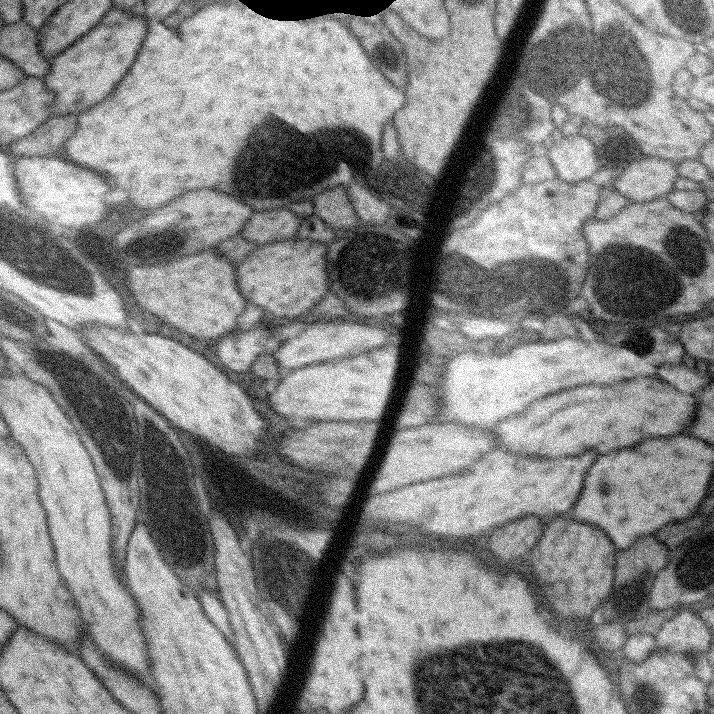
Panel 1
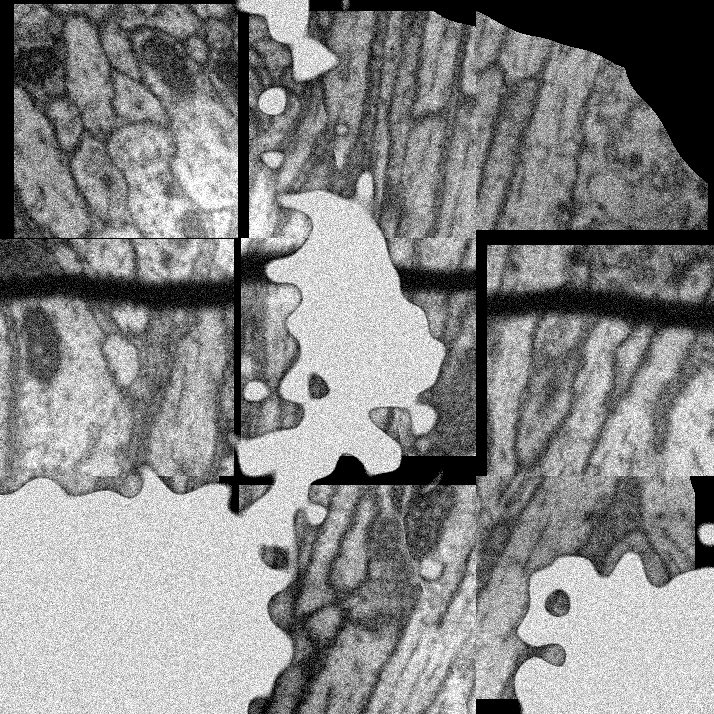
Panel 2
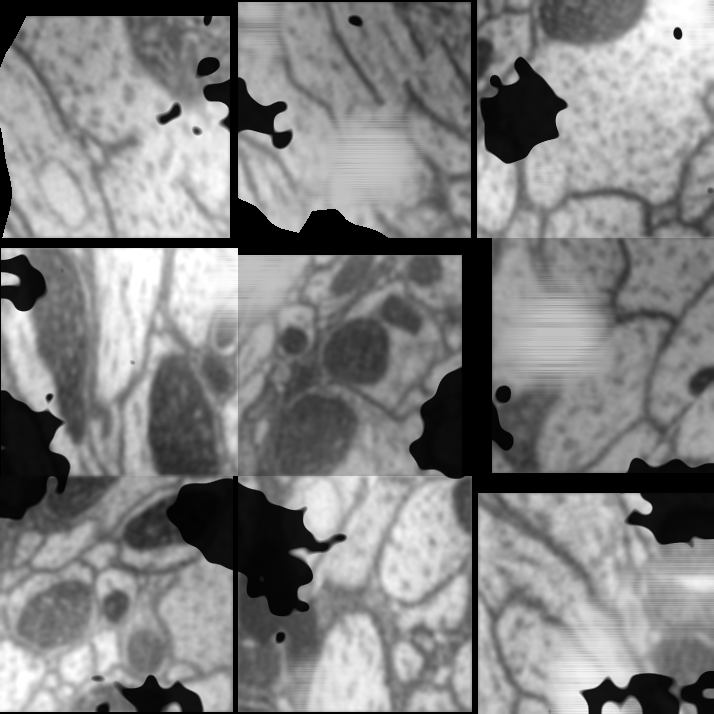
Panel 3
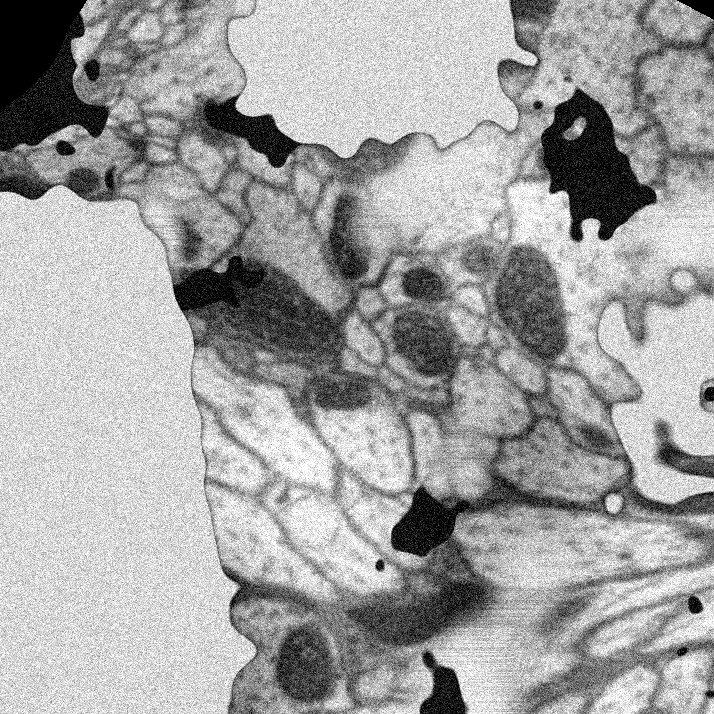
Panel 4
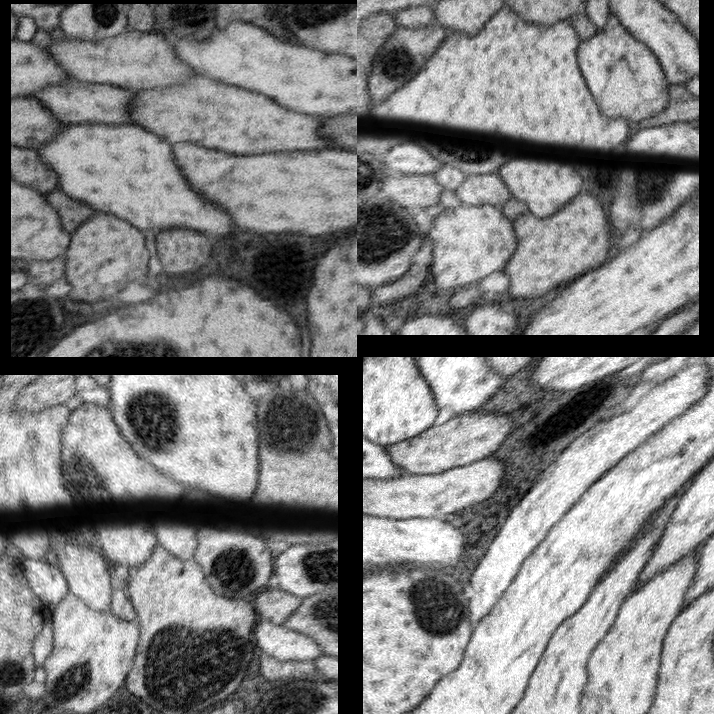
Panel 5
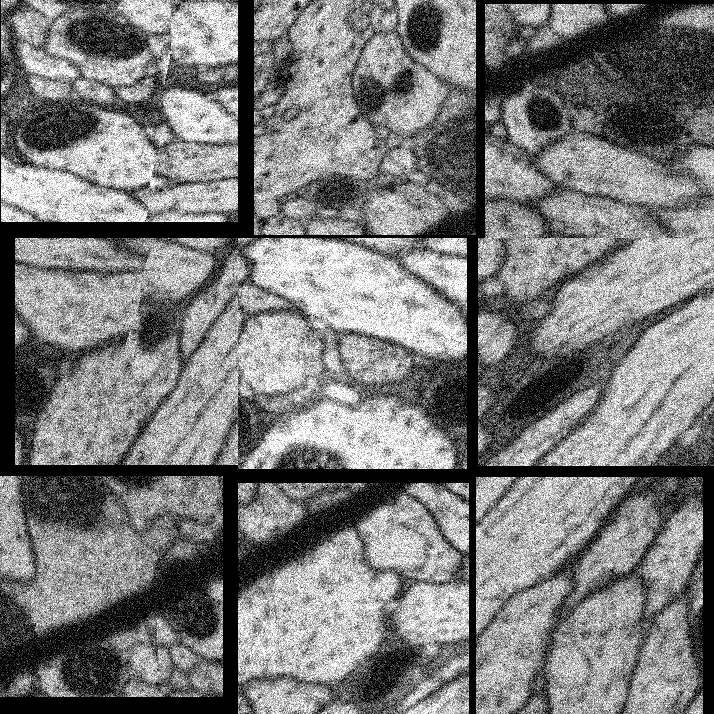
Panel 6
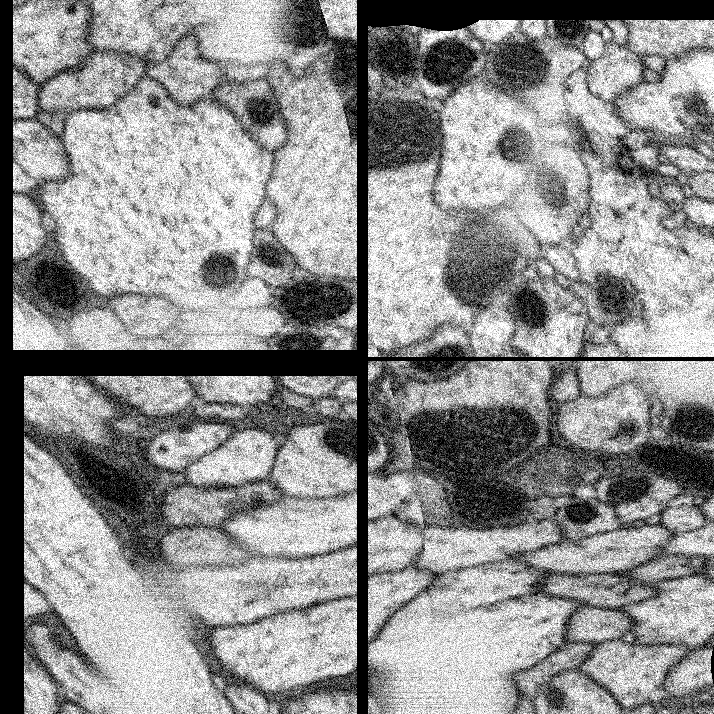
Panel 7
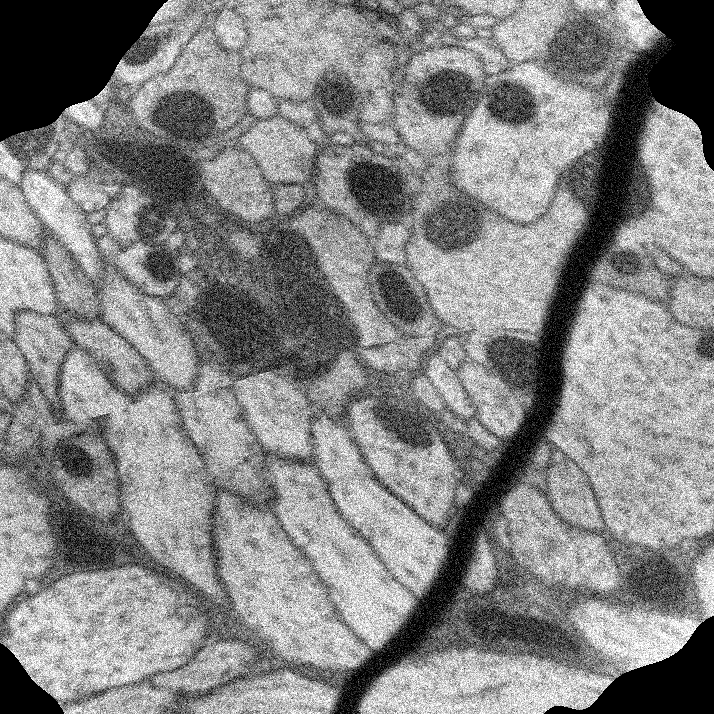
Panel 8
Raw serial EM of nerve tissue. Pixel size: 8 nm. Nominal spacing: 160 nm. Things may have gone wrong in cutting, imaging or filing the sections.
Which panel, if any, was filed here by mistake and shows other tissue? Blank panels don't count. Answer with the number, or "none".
2

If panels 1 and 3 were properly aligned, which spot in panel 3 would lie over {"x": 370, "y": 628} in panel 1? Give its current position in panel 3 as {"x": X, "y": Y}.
{"x": 202, "y": 195}

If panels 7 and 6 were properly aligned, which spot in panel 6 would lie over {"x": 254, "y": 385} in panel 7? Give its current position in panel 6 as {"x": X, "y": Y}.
{"x": 201, "y": 44}

